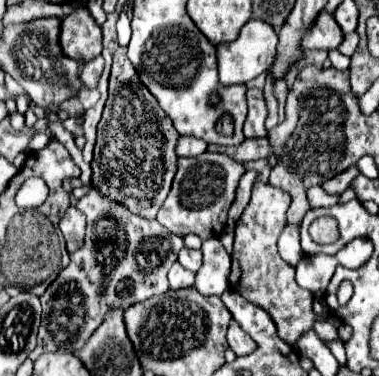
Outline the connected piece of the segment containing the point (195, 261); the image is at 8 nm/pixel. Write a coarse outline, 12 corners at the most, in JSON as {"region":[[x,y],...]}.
{"region":[[181,249],[177,259],[185,269],[201,267],[201,251]]}

